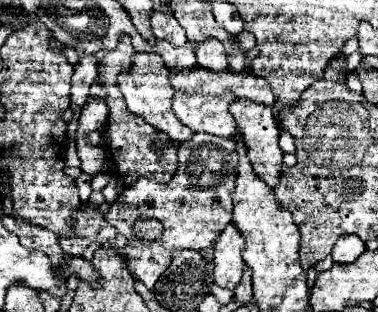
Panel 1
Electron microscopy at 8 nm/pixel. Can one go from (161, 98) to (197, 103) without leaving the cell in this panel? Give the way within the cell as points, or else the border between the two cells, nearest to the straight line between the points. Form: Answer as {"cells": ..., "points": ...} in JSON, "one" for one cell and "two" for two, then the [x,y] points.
{"cells":"two","points":[[178,90],[173,97],[173,113],[175,113],[175,115],[179,118],[179,121],[183,123],[183,125],[186,125],[194,133]]}

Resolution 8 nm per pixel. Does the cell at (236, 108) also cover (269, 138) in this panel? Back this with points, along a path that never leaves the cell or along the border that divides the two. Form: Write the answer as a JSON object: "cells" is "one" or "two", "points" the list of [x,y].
{"cells":"one","points":[[268,138]]}

